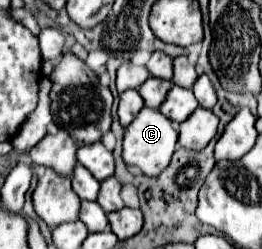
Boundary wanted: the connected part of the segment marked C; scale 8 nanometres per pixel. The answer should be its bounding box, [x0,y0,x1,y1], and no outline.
[122,107,178,177]

